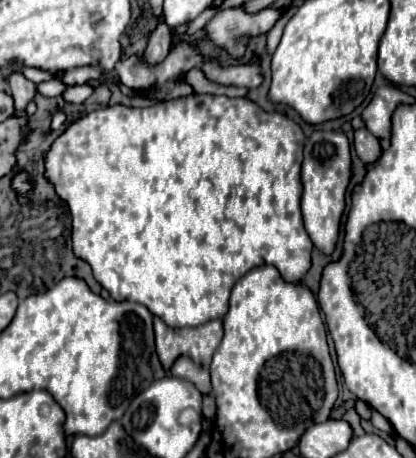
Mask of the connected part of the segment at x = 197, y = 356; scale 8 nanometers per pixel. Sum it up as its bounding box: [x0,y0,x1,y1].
[153,316,223,371]

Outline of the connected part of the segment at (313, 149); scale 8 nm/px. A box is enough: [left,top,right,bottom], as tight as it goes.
[301,131,351,255]

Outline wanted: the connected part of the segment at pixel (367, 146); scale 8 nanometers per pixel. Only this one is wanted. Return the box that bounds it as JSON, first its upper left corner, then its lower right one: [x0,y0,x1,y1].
[355,129,383,165]

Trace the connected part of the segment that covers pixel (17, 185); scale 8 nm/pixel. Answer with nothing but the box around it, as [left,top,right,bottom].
[13,171,31,195]

